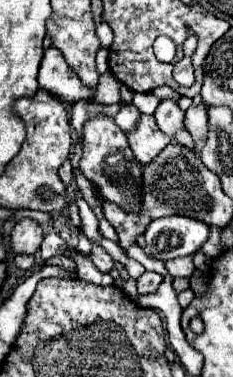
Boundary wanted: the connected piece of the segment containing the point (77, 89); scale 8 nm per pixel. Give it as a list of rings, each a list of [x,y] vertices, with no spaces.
[[[49,47],[41,61],[39,87],[49,89],[67,103],[75,103],[79,99],[91,99],[95,95],[95,89],[87,89],[79,81],[77,73],[67,65],[65,57],[55,47]]]

